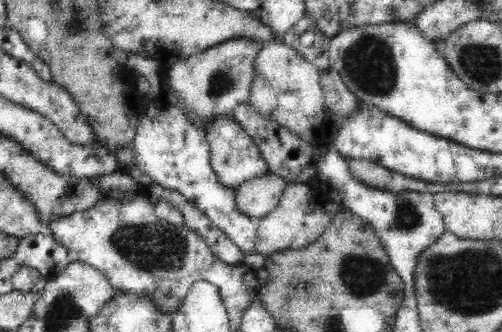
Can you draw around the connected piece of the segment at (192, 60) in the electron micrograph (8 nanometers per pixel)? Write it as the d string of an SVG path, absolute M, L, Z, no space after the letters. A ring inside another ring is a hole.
M236 38L220 42L185 60L177 60L168 71L166 86L175 91L192 122L209 127L214 117L231 115L235 106L247 103L254 78L255 58L263 42Z

